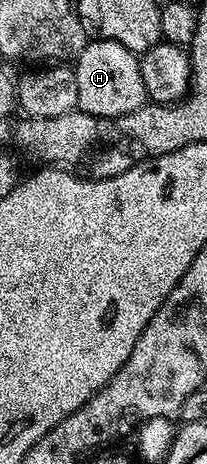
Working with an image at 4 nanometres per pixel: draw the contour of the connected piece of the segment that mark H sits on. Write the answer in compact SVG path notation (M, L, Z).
M91 39L72 64L77 85L78 108L99 118L133 117L133 112L148 100L144 90L144 78L140 78L138 61L136 53L128 50L128 46L120 46L120 42Z

